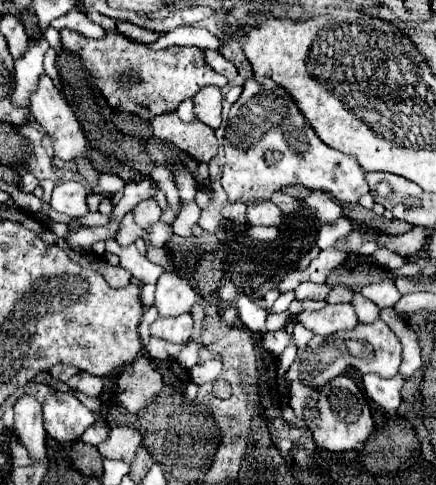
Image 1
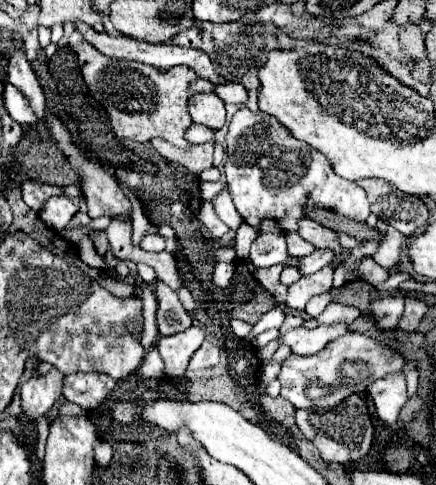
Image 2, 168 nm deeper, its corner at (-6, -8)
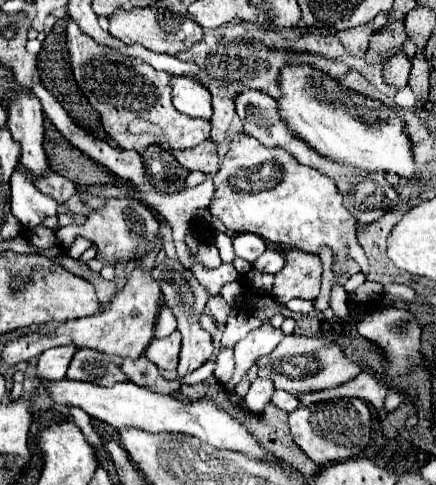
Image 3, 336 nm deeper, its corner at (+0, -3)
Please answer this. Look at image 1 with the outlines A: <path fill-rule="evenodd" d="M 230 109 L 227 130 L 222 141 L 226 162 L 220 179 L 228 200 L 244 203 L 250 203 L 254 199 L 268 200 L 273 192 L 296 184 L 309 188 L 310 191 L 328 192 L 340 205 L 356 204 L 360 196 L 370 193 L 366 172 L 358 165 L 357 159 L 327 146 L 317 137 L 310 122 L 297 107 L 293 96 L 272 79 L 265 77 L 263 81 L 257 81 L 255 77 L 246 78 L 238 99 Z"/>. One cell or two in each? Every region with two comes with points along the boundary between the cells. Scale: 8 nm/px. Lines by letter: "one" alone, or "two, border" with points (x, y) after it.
A: one

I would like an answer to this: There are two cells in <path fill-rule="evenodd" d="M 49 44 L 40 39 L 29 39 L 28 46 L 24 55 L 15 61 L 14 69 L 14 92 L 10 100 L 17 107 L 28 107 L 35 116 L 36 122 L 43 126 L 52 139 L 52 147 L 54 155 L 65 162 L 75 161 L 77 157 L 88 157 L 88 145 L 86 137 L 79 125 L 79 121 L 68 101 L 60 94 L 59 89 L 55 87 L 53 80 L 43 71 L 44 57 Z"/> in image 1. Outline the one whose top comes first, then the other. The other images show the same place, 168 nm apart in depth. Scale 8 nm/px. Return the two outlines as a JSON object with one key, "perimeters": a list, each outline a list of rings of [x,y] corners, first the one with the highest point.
{"perimeters":[[[[29,39],[24,55],[15,61],[14,92],[10,100],[17,107],[30,107],[31,95],[36,89],[37,79],[44,73],[43,61],[49,44],[40,39]]],[[[41,73],[40,79],[37,79],[36,89],[31,95],[29,109],[35,116],[36,122],[45,128],[44,130],[52,139],[55,156],[65,162],[75,161],[81,155],[88,157],[88,145],[81,125],[79,125],[71,107],[68,106],[68,101],[60,94],[59,89],[55,87],[48,74]]]]}

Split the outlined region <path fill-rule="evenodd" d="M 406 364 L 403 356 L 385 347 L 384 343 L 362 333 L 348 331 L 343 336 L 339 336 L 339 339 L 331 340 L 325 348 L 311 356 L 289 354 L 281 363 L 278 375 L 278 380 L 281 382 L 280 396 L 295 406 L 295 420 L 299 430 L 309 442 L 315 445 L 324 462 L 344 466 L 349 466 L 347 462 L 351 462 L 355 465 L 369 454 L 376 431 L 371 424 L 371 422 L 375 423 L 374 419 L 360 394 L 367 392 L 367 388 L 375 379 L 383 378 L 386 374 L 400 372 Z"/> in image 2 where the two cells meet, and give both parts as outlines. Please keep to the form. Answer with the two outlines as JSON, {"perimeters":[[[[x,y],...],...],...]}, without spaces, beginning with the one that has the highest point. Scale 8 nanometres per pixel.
{"perimeters":[[[[348,331],[311,356],[289,354],[281,363],[278,375],[281,382],[280,396],[291,402],[296,409],[328,409],[351,394],[367,392],[375,379],[400,372],[406,364],[403,356],[385,347],[384,343],[362,333]]],[[[351,394],[335,407],[328,409],[317,407],[296,409],[295,420],[301,433],[315,445],[324,462],[344,466],[349,466],[347,462],[351,462],[352,465],[355,465],[369,454],[369,448],[372,448],[376,431],[376,428],[373,429],[373,424],[371,424],[371,422],[375,423],[374,419],[365,404],[361,395]]]]}

